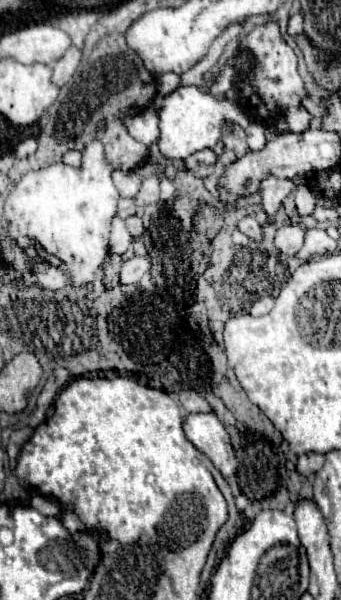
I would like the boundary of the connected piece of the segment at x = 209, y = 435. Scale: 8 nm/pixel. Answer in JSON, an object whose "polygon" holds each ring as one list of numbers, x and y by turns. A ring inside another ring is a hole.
{"polygon":[[214,412,188,416,184,422,184,434,202,454,208,456,212,466,224,478,236,474,238,460,230,436]]}

